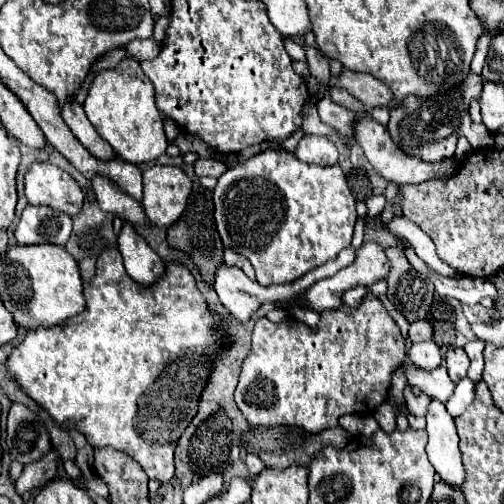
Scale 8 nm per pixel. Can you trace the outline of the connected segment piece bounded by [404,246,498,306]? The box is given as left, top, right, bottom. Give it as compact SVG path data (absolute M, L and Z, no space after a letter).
M406 246L404 254L410 260L410 264L436 286L436 292L440 296L452 296L452 298L460 300L462 304L468 304L468 306L478 304L486 296L490 296L492 300L498 298L496 286L490 280L486 280L486 278L470 278L470 276L464 276L464 278L446 278L446 276L436 274L432 268L428 268L416 256L416 252L414 252L412 246Z

